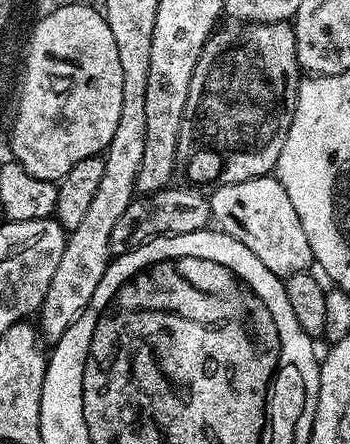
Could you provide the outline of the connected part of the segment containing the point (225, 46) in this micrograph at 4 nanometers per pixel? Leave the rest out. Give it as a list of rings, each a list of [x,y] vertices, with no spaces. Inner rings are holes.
[[[288,21],[225,25],[209,35],[195,64],[191,92],[187,92],[187,108],[183,108],[183,124],[179,124],[177,164],[182,171],[185,169],[186,176],[193,181],[190,183],[197,188],[272,175],[279,152],[283,152],[283,140],[287,140],[297,103],[299,67],[292,25]]]

